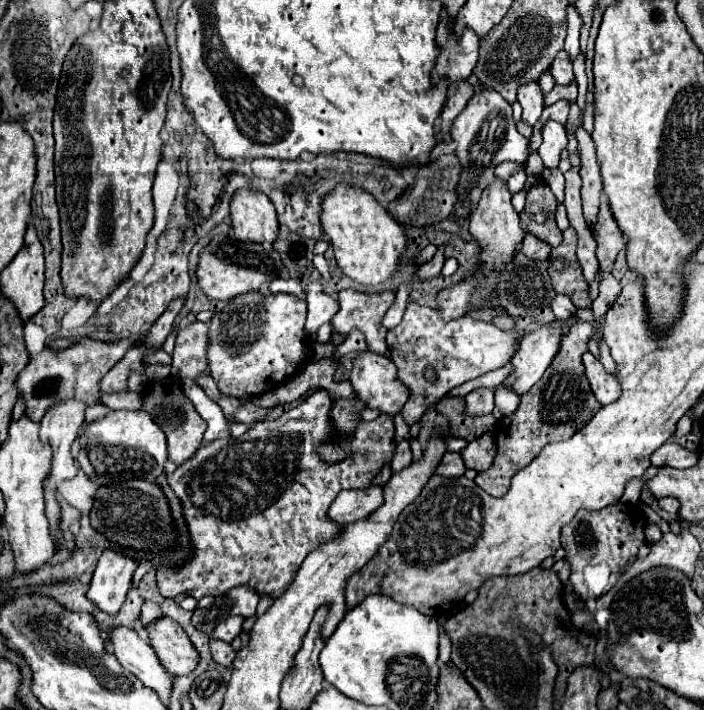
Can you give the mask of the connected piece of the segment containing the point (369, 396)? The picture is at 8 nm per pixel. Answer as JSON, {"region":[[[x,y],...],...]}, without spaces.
{"region":[[[371,351],[359,353],[349,381],[367,409],[377,409],[387,415],[397,415],[409,395],[397,381],[397,367],[393,361]]]}

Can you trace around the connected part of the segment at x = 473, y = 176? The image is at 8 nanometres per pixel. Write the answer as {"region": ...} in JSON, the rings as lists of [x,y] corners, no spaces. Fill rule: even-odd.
{"region":[[[477,89],[469,105],[459,113],[453,123],[451,137],[457,143],[455,155],[461,161],[463,173],[457,185],[457,201],[467,201],[471,207],[479,203],[479,195],[487,185],[495,181],[495,167],[503,161],[525,161],[529,139],[517,133],[515,121],[511,117],[511,105],[499,97],[497,91]]]}

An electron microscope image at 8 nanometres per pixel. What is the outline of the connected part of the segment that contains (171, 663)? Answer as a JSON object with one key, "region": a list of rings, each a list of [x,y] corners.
{"region":[[[171,617],[159,619],[149,625],[147,631],[159,661],[173,677],[189,675],[197,667],[199,653],[191,647],[191,639],[187,639],[183,627],[179,627]]]}

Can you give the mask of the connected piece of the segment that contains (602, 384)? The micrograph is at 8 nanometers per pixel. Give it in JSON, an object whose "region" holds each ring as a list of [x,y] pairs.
{"region":[[[585,353],[583,355],[583,363],[585,363],[585,375],[591,383],[591,389],[597,397],[597,401],[601,405],[607,405],[611,401],[615,401],[621,395],[621,385],[619,381],[605,371],[605,367],[599,363],[599,359],[595,359],[593,353]]]}

